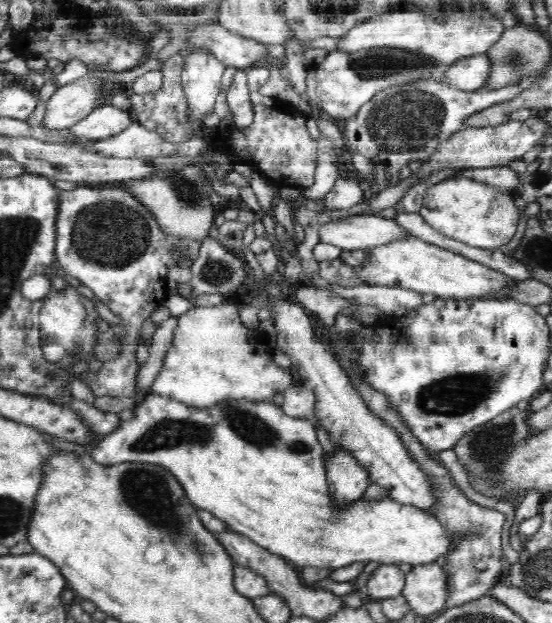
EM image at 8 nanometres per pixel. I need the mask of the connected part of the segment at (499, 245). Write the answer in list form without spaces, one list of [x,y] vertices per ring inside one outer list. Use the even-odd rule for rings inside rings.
[[[456,177],[427,191],[420,214],[429,225],[451,239],[479,249],[504,249],[517,231],[518,211],[517,200],[505,190],[470,177]]]

